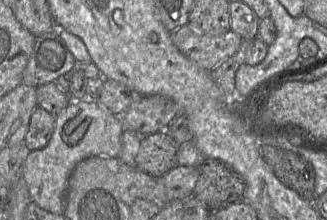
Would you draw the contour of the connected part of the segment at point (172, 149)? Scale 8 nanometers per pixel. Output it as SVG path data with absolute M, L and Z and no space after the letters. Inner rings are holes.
M166 133L145 136L135 158L135 166L154 178L161 178L177 165L179 145Z

